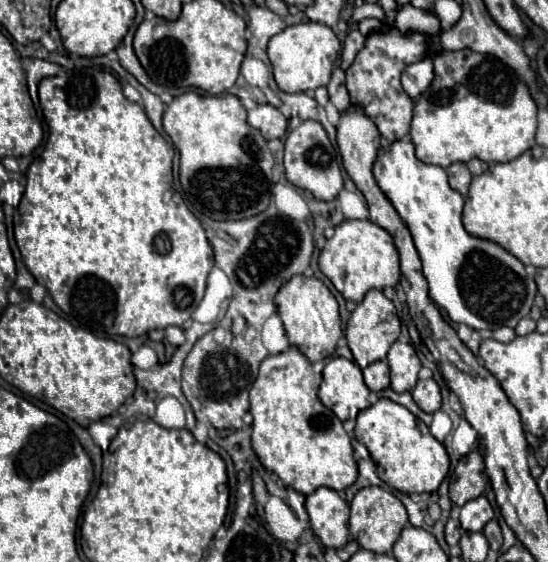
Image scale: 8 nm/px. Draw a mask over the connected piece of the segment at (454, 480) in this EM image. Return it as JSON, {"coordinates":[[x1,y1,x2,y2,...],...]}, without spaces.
{"coordinates":[[470,451,458,461,454,475,450,477,452,503,462,507,466,501,480,497,484,493,486,483,488,483,488,475,486,475,482,455,478,451]]}

